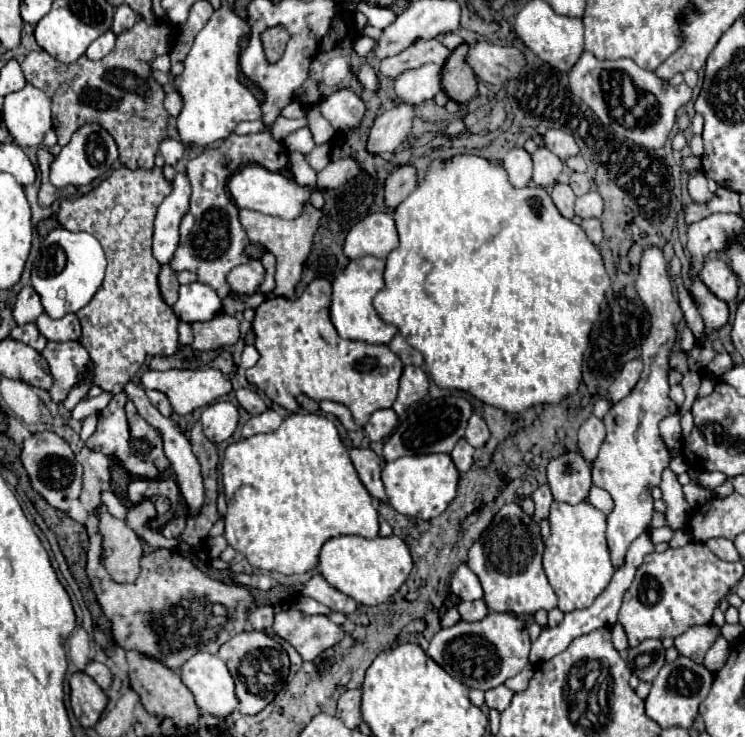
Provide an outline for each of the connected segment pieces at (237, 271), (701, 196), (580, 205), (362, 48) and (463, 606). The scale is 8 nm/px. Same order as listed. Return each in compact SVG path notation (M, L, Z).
M250 259L244 265L234 267L228 273L228 283L238 293L254 293L264 279L264 267L258 259Z
M700 173L696 179L688 179L688 193L696 203L708 203L714 195L706 187L706 177Z
M590 191L576 199L576 215L580 215L582 219L584 217L600 217L602 209L604 209L604 201L602 201L600 193L596 193L596 191Z
M362 35L362 37L358 37L356 39L356 43L354 43L354 51L358 53L358 55L368 55L372 49L374 49L374 45L376 45L376 41L374 39L370 39L370 37L366 37L366 35Z
M478 599L478 601L470 601L470 603L460 603L460 605L458 605L458 613L462 615L464 621L474 623L474 621L484 619L490 611L488 611L486 603L484 603L482 599Z

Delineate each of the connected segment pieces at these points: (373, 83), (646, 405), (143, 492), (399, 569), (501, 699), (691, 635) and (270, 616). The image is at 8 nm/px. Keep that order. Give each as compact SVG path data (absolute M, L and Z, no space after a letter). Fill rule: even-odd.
M364 65L358 73L358 81L366 87L366 89L372 89L372 91L378 91L380 89L380 83L378 83L378 75L376 71L370 67L370 65Z
M650 247L644 251L640 261L640 275L636 279L636 289L646 309L650 311L650 335L642 345L644 371L636 387L628 397L618 403L612 403L610 411L602 419L606 425L606 439L600 447L598 457L592 463L592 483L602 487L614 499L614 509L608 513L608 545L612 553L614 567L624 563L624 553L630 543L646 531L650 525L654 507L652 507L652 489L660 485L662 471L670 463L670 451L660 435L660 421L668 415L678 413L678 405L668 397L668 361L672 347L678 339L678 325L682 321L682 309L672 293L672 283L666 271L666 261L662 251Z
M132 479L132 483L128 485L128 497L134 505L148 499L150 495L152 493L148 493L148 479Z
M340 535L328 539L320 551L320 569L324 579L362 605L380 605L388 597L392 597L410 575L412 565L414 563L408 545L396 535L374 539L364 539L358 535Z
M504 685L494 687L494 689L486 691L486 705L488 705L488 707L494 707L494 709L498 709L498 711L504 711L504 709L508 707L512 695L514 695L514 691L506 689Z
M714 625L690 627L684 635L674 639L674 645L680 655L686 655L690 659L696 659L696 663L702 663L706 651L716 641L716 635L720 635L720 629Z
M272 605L256 607L256 609L250 613L248 621L252 623L252 627L254 627L256 631L268 631L268 629L272 627L272 623L274 623L274 607L272 607Z

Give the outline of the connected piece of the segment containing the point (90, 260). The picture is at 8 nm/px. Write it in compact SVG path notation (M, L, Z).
M58 227L50 231L48 237L42 241L40 257L34 261L32 269L32 287L40 295L44 311L50 317L60 319L66 313L76 313L90 303L90 299L104 281L104 269L106 257L100 241L94 235Z

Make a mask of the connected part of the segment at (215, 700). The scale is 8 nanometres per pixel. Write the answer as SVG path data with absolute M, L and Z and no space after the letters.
M196 653L180 667L180 677L194 693L200 711L224 719L238 709L234 679L218 655Z

